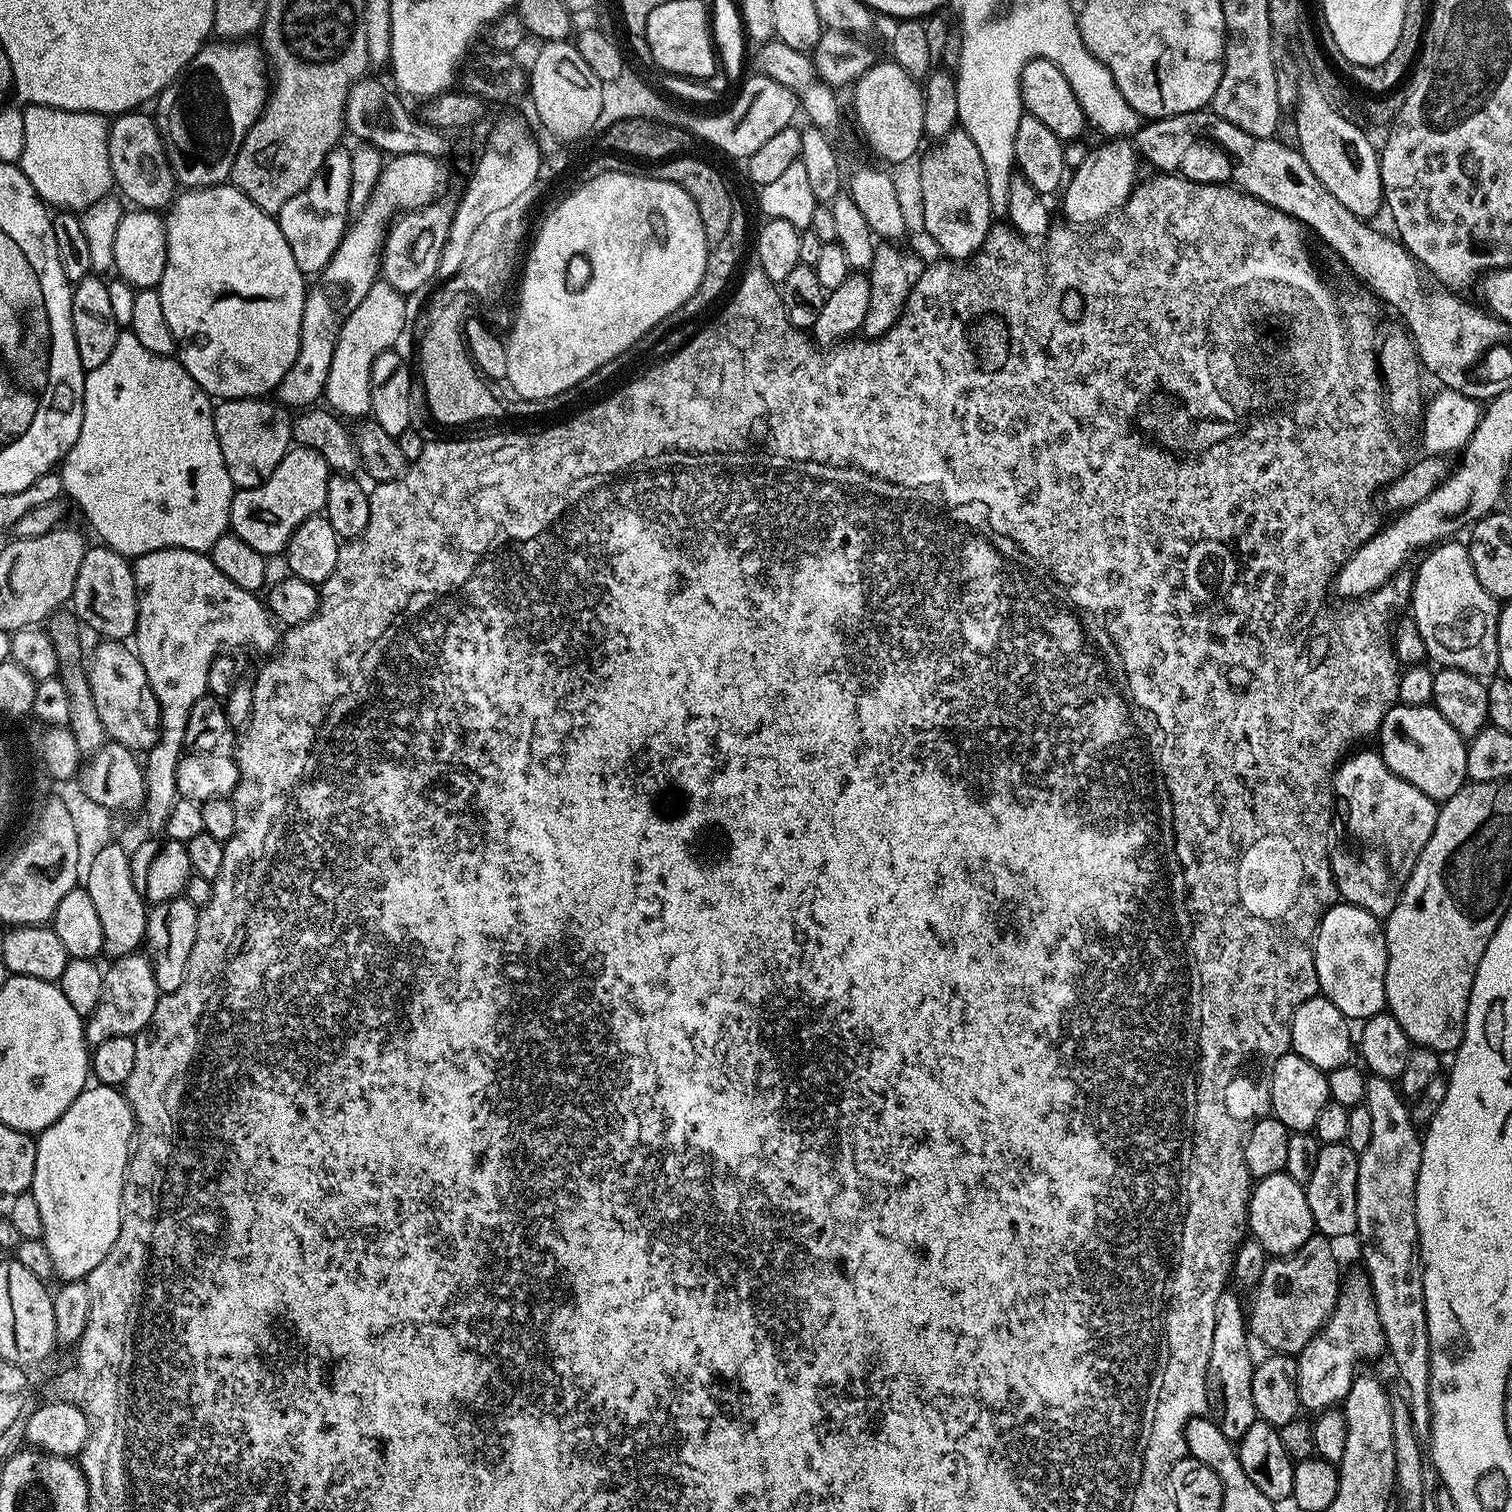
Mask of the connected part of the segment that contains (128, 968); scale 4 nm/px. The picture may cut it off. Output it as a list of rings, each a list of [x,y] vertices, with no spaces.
[[[140,955],[124,956],[123,959],[111,963],[111,967],[104,972],[104,993],[84,1025],[84,1039],[89,1045],[101,1044],[106,1042],[106,1038],[115,1036],[132,1036],[149,1027],[154,1006],[162,993],[156,985],[149,959]]]

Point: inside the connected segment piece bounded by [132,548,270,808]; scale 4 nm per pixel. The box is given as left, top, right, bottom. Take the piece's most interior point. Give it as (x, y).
(185, 607)

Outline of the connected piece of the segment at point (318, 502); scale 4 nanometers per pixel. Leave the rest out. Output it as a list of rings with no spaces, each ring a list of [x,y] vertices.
[[[289,447],[282,462],[278,462],[274,474],[270,474],[270,478],[266,478],[266,482],[262,482],[256,488],[241,488],[233,495],[231,531],[238,538],[242,538],[242,542],[250,542],[250,546],[254,546],[254,550],[265,554],[283,553],[288,539],[294,534],[296,527],[306,518],[323,513],[329,475],[328,463],[324,461],[320,452],[315,452],[313,448]]]

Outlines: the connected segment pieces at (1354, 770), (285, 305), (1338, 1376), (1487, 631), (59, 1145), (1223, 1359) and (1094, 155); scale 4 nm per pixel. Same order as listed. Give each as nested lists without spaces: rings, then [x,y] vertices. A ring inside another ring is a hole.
[[[1379,751],[1360,752],[1349,755],[1338,769],[1339,779],[1352,784],[1348,788],[1348,849],[1344,856],[1332,856],[1332,874],[1336,878],[1339,895],[1347,903],[1361,908],[1377,918],[1386,918],[1399,902],[1409,878],[1422,854],[1426,842],[1436,825],[1437,801],[1432,800],[1422,790],[1410,786],[1408,782],[1395,776],[1386,766]]]
[[[225,182],[210,188],[193,188],[184,190],[173,199],[166,212],[164,234],[168,247],[168,261],[158,285],[162,298],[162,311],[166,314],[166,322],[170,326],[170,334],[176,339],[176,352],[180,365],[185,368],[213,398],[238,400],[241,398],[264,398],[275,393],[282,382],[286,370],[294,366],[294,358],[300,349],[300,331],[302,330],[302,310],[306,295],[305,273],[298,270],[298,262],[294,262],[294,254],[290,254],[290,246],[282,234],[279,223],[269,213],[263,212],[246,194]]]
[[[1367,1271],[1343,1273],[1340,1293],[1332,1307],[1322,1334],[1313,1335],[1312,1341],[1298,1354],[1298,1383],[1300,1403],[1305,1409],[1323,1410],[1339,1405],[1348,1396],[1352,1383],[1357,1379],[1356,1363],[1371,1356],[1385,1355],[1386,1341],[1372,1279]]]
[[[1452,542],[1437,543],[1419,561],[1415,569],[1415,580],[1412,583],[1410,601],[1412,614],[1410,616],[1415,621],[1418,634],[1421,635],[1422,642],[1425,644],[1429,661],[1437,660],[1437,665],[1457,668],[1459,672],[1465,672],[1471,676],[1492,678],[1500,672],[1500,647],[1496,637],[1498,604],[1484,589],[1482,582],[1478,582],[1472,559],[1468,556],[1468,548],[1465,545],[1450,543]]]
[[[85,1087],[80,1097],[49,1128],[45,1128],[43,1132],[39,1133],[38,1139],[36,1140],[36,1169],[34,1170],[34,1178],[32,1179],[30,1191],[34,1202],[38,1202],[38,1210],[42,1210],[42,1226],[44,1227],[42,1239],[50,1256],[52,1271],[57,1277],[60,1275],[60,1280],[64,1282],[83,1281],[96,1269],[98,1262],[102,1262],[102,1258],[106,1258],[110,1246],[114,1246],[114,1238],[118,1238],[118,1230],[120,1229],[120,1195],[124,1193],[130,1145],[134,1140],[132,1108],[129,1107],[127,1100],[124,1099],[123,1095],[115,1087],[92,1087]]]
[[[1226,1290],[1219,1298],[1216,1322],[1214,1328],[1214,1341],[1211,1346],[1211,1362],[1209,1373],[1220,1383],[1222,1398],[1225,1402],[1222,1410],[1222,1418],[1219,1419],[1219,1426],[1226,1434],[1228,1440],[1233,1442],[1241,1441],[1250,1426],[1258,1419],[1253,1398],[1253,1370],[1255,1363],[1249,1350],[1249,1333],[1240,1302],[1232,1291]]]
[[[1120,142],[1104,143],[1108,144],[1102,145],[1101,148],[1093,147],[1089,151],[1086,162],[1075,168],[1067,181],[1066,212],[1069,218],[1076,222],[1098,220],[1115,208],[1117,211],[1132,195],[1132,189],[1137,183],[1136,164],[1132,158],[1133,145],[1116,144]]]

